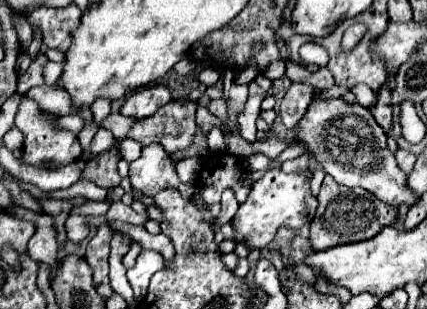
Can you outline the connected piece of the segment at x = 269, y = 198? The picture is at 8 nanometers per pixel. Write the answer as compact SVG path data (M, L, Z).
M269 169L257 183L253 183L251 193L239 211L235 213L235 241L247 247L265 247L277 233L279 227L293 227L299 229L303 223L311 223L317 197L311 195L309 177L305 173L283 173L281 169Z

